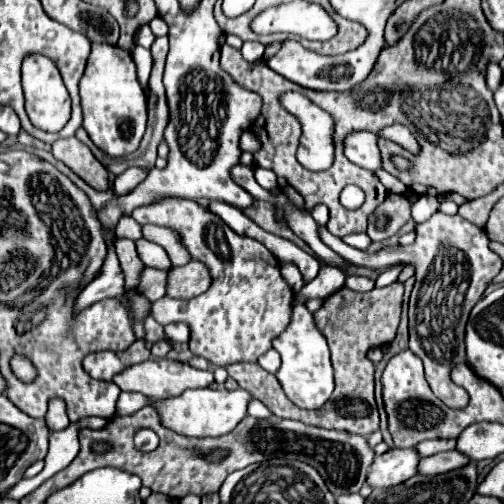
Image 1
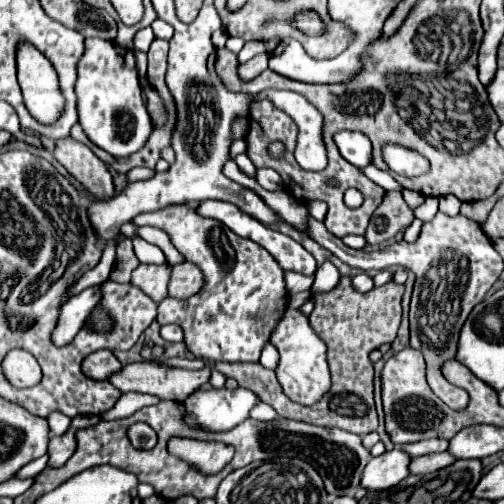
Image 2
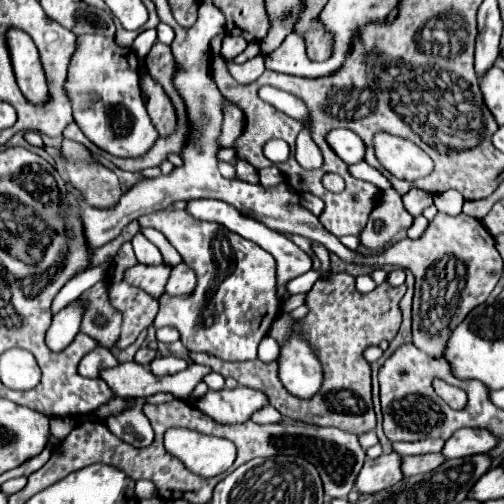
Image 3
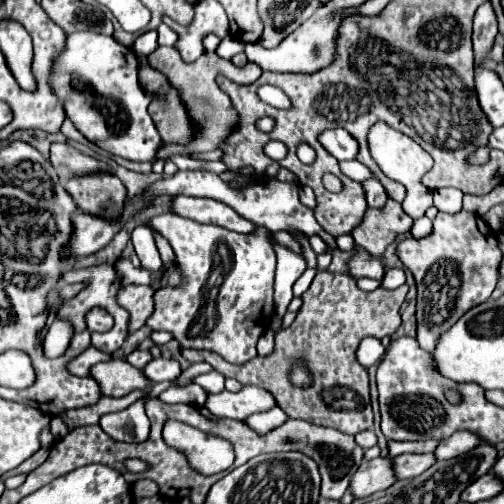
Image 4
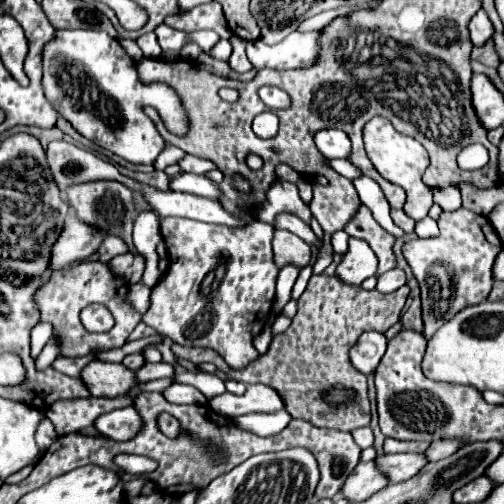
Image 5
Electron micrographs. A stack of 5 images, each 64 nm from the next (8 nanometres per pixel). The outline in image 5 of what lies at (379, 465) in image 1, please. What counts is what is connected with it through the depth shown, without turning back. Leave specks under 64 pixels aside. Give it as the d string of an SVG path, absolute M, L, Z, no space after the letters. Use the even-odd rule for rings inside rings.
M360 462L356 466L356 470L352 472L352 476L348 476L342 494L350 500L350 502L360 502L370 498L374 492L382 490L384 486L388 486L388 476L384 472L378 470L376 462Z

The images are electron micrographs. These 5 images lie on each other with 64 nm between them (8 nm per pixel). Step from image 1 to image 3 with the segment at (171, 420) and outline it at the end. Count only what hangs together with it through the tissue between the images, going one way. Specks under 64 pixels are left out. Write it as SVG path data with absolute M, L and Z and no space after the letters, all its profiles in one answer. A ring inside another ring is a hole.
M238 386L234 390L208 390L204 396L190 400L204 416L210 416L218 424L242 424L256 410L268 404L262 392Z

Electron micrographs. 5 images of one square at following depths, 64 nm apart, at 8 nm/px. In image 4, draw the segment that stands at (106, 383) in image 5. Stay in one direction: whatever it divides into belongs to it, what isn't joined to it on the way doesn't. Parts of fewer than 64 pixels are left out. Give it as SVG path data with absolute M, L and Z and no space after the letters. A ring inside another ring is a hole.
M122 360L96 364L96 368L92 368L92 378L100 384L100 388L104 388L104 396L126 396L132 390L144 390L152 384L142 370Z

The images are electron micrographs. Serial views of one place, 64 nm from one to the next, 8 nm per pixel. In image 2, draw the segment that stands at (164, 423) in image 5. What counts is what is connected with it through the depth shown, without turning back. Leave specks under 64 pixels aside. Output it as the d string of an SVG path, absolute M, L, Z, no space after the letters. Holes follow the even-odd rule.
M170 440L168 450L182 460L188 460L192 466L200 468L202 472L220 472L232 456L234 448L220 444L220 442L198 442L198 440Z

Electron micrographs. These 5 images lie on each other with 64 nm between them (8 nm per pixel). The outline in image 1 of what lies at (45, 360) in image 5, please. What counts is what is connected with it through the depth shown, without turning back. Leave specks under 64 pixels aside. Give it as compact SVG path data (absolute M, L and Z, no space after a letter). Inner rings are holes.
M104 228L104 240L106 240L106 248L108 248L108 256L100 268L100 274L80 292L78 300L76 300L76 310L80 308L88 308L90 304L102 300L102 298L116 298L120 300L128 310L130 310L130 302L126 300L126 286L124 286L124 274L120 268L120 262L116 258L114 252L114 230L112 228Z

